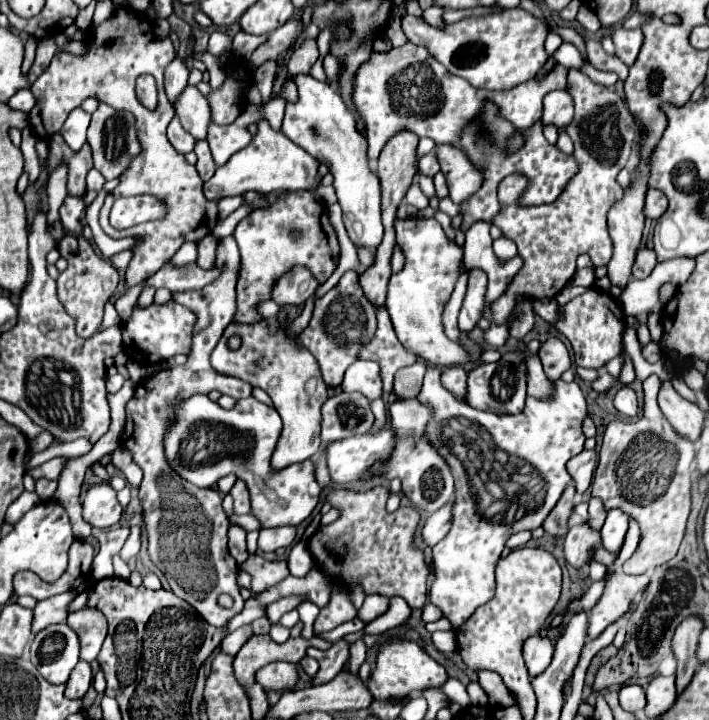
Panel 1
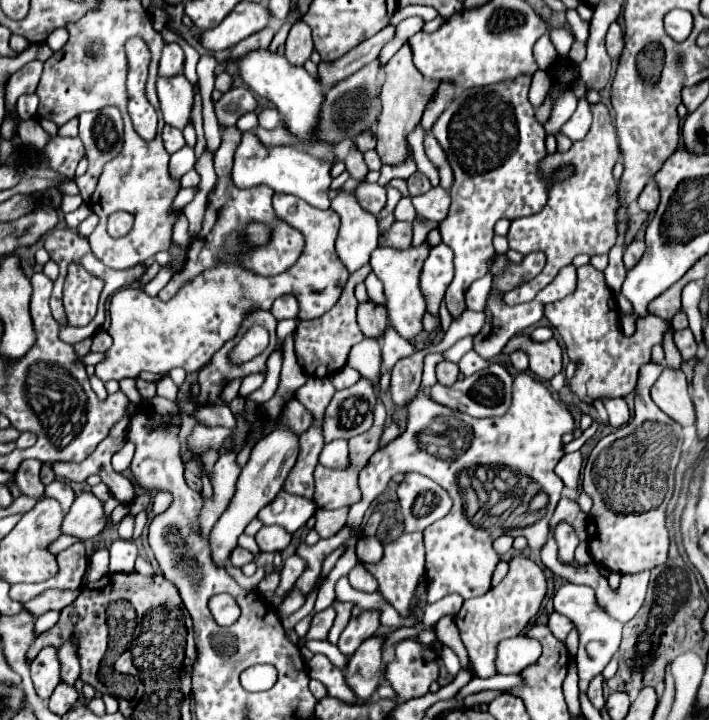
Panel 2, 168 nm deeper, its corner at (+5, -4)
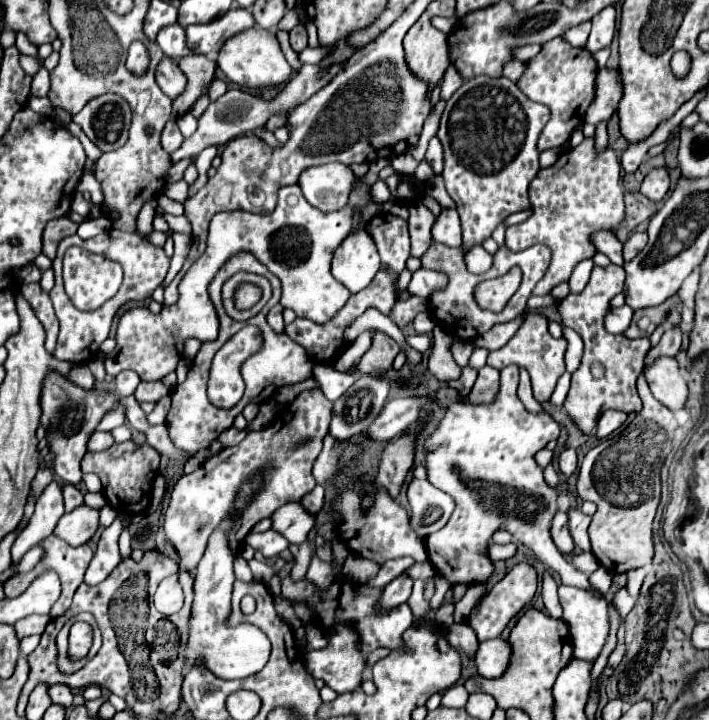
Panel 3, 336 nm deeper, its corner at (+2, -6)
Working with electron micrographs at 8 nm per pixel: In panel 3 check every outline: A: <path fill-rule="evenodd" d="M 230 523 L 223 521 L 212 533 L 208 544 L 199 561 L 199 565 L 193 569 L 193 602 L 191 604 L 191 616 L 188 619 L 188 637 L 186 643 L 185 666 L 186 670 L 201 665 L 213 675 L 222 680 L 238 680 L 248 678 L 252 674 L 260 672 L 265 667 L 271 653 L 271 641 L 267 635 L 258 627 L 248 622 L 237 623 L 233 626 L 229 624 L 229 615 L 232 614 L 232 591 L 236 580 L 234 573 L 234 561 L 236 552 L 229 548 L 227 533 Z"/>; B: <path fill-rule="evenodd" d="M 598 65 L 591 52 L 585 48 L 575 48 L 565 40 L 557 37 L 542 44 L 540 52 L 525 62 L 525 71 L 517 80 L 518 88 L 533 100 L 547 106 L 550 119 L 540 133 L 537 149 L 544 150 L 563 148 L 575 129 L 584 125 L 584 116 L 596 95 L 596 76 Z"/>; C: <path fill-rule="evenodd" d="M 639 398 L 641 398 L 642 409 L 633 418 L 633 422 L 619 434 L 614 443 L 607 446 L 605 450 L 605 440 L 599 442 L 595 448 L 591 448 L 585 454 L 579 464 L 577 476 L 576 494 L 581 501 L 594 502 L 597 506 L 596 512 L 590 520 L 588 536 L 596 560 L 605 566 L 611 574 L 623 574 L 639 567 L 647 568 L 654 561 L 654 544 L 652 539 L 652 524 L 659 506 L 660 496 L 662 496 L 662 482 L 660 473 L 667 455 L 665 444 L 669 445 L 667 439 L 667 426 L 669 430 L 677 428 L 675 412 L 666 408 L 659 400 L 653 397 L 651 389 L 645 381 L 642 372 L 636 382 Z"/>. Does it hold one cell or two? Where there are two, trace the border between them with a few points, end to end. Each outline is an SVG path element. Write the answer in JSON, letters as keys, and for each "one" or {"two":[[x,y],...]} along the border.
{"A":"one","B":"one","C":"one"}

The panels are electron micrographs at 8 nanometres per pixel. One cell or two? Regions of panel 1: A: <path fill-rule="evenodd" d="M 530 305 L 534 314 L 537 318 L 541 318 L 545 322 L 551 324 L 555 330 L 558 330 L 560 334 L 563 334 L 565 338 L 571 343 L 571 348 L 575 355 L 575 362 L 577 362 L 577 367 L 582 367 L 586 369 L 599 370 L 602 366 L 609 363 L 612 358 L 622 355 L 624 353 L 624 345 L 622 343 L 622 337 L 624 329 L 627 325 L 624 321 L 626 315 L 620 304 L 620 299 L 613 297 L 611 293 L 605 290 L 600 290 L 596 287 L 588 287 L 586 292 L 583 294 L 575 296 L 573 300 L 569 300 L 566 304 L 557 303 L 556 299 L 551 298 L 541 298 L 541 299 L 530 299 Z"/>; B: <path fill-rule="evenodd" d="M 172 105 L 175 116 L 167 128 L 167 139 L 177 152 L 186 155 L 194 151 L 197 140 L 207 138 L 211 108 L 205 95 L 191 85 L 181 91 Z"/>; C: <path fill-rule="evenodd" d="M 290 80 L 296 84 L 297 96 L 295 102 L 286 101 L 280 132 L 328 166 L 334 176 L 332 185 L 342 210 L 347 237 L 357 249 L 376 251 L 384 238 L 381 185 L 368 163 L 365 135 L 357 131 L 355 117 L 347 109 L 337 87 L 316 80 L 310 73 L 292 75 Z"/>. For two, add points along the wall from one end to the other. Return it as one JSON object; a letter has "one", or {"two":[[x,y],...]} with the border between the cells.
{"A":"one","B":{"two":[[175,114],[180,125],[195,141]]},"C":"one"}

